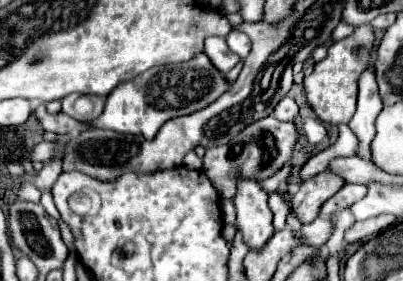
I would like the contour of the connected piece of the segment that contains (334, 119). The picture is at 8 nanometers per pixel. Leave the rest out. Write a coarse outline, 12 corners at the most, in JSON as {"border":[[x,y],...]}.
{"border":[[360,25],[328,47],[304,97],[316,117],[348,123],[374,31]]}

